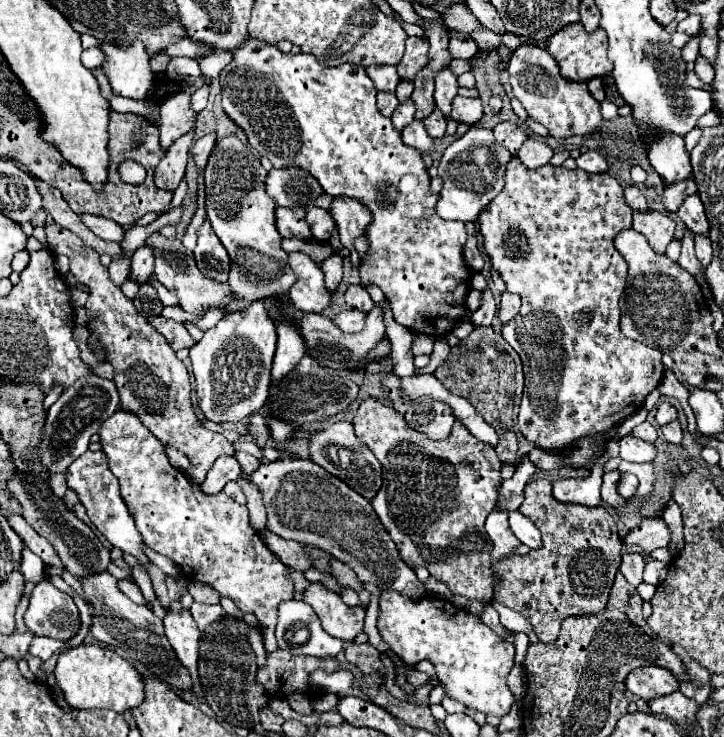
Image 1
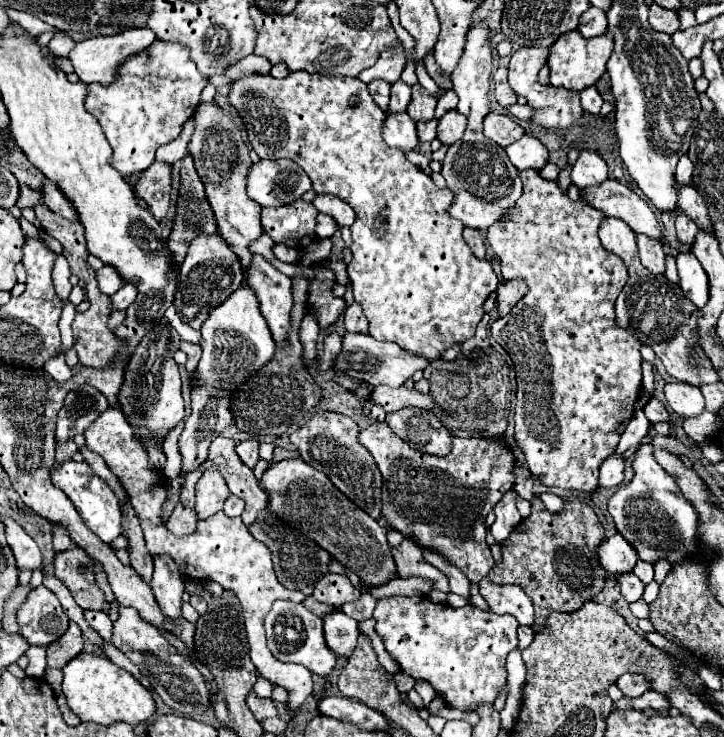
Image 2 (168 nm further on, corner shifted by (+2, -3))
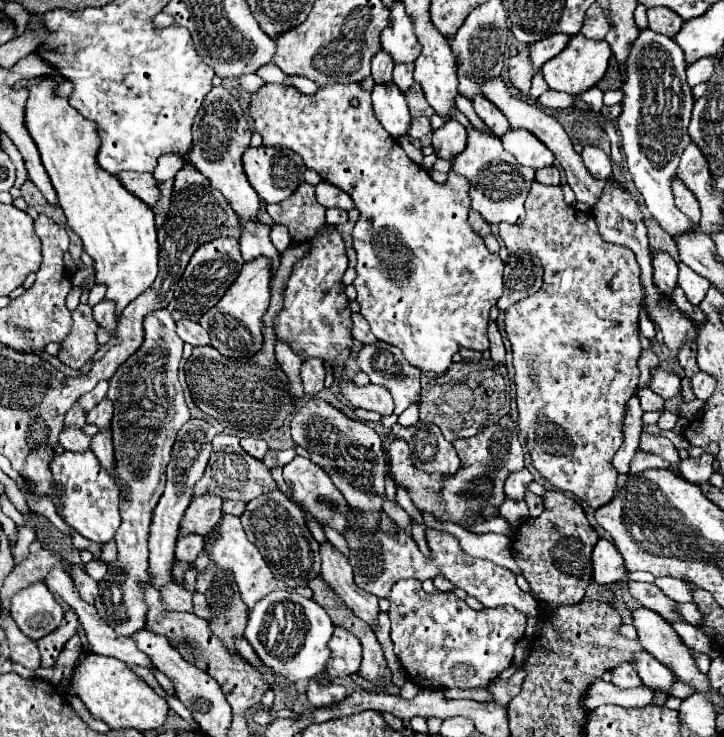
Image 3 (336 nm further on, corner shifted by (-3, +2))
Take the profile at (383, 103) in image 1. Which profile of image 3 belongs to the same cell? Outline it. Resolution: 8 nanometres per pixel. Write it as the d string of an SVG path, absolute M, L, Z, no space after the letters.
M383 49L375 53L375 57L371 59L371 73L375 83L389 83L391 81L391 73L393 73L393 59L389 53L385 53Z

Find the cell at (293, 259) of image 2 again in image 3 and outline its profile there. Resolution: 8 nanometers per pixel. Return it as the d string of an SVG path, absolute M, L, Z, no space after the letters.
M273 225L271 227L271 241L277 247L277 251L283 253L289 247L289 241L291 241L287 227L285 225Z

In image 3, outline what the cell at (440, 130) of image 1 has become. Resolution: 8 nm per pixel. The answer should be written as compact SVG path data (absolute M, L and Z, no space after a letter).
M415 117L415 119L411 119L411 127L407 131L409 137L421 139L427 133L431 133L431 125L429 125L429 119L427 117Z

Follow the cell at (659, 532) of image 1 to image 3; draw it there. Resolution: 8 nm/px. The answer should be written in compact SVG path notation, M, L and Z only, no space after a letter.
M607 539L597 541L597 545L593 549L593 557L591 557L591 567L593 567L591 581L599 583L599 585L617 583L627 573L619 551L615 551L615 545Z

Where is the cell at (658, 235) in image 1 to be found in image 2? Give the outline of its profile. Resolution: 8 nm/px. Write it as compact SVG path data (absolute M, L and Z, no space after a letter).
M638 234L638 250L640 250L640 260L642 264L652 272L652 274L662 274L664 272L664 244L656 238Z

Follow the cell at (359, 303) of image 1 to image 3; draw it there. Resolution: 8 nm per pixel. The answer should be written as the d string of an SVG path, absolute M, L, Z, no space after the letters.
M355 313L355 315L353 315L353 337L355 337L357 341L361 341L363 345L367 345L367 343L377 343L377 337L371 335L369 323L361 317L361 313Z

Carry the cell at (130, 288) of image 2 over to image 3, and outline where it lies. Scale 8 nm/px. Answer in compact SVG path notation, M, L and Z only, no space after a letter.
M97 303L93 307L93 319L95 323L99 323L99 327L103 327L111 337L115 337L115 327L117 327L117 319L113 315L113 307L111 303Z

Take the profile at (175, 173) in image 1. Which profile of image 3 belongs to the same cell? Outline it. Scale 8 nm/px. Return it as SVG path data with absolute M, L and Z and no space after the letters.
M119 171L117 179L121 181L123 187L127 187L129 193L135 197L143 199L147 205L155 205L159 199L159 185L155 183L153 175L147 173L137 173L137 171Z

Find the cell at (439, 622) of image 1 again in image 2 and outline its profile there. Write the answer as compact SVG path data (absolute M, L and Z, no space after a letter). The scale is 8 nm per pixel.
M390 596L382 598L376 604L374 610L376 620L376 632L384 640L386 652L394 658L394 662L400 666L402 672L410 674L412 678L424 678L432 684L438 696L446 700L446 704L470 712L476 710L482 704L494 704L502 688L506 686L506 656L512 648L518 646L518 620L510 614L494 614L484 612L476 606L464 606L464 608L452 608L448 604L434 604L428 600L428 596Z

